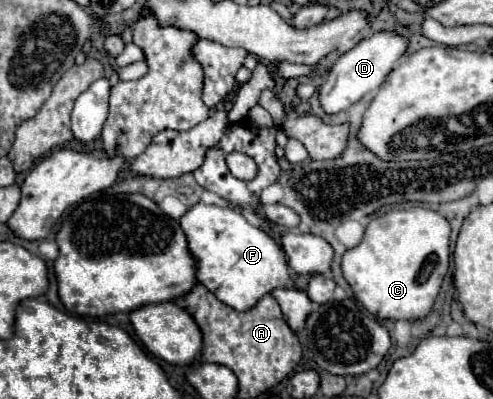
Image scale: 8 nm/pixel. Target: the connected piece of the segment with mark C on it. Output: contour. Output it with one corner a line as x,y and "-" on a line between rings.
427,208
393,210
369,222
359,246
343,254
343,276
355,298
381,320
423,320
449,270
449,222

